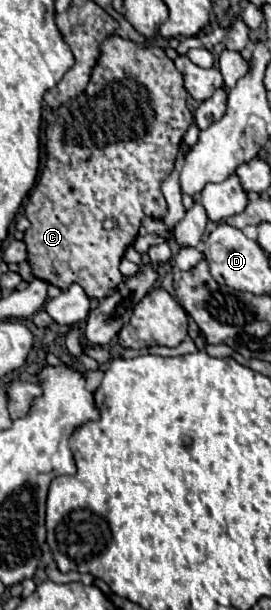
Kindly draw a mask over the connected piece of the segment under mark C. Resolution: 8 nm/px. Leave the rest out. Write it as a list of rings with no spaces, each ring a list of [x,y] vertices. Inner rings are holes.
[[[119,34],[101,42],[89,86],[81,96],[61,106],[55,120],[45,130],[45,170],[25,202],[25,216],[31,222],[31,228],[25,232],[23,242],[27,244],[29,264],[37,278],[59,286],[61,290],[67,290],[71,284],[81,284],[89,298],[97,300],[103,300],[117,288],[117,284],[121,284],[123,274],[119,272],[119,262],[127,246],[135,242],[145,212],[147,218],[155,220],[165,218],[167,214],[161,184],[173,172],[181,138],[193,124],[187,98],[189,92],[183,86],[181,72],[161,48],[141,48]],[[63,158],[69,158],[69,164],[59,162]],[[105,218],[113,218],[117,222],[113,230],[103,228]]]

